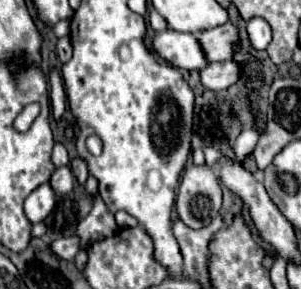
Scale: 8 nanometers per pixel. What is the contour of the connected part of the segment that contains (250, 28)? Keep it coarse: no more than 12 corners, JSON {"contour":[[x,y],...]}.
{"contour":[[263,18],[247,22],[247,34],[255,50],[271,42],[271,26]]}

